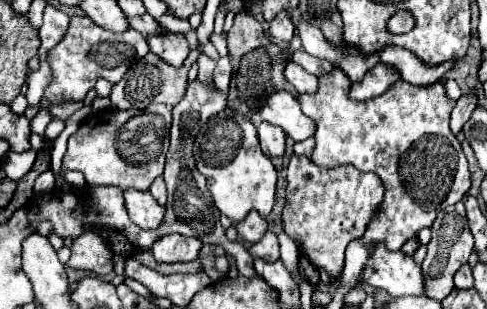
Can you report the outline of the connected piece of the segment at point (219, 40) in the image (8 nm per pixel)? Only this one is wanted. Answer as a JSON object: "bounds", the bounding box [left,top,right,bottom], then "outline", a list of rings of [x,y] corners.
{"bounds":[209,29,228,57],"outline":[[[223,29],[223,32],[221,35],[211,35],[209,39],[211,39],[211,43],[215,45],[215,49],[219,51],[219,55],[221,57],[227,56],[228,55],[228,47],[227,47],[227,31],[228,29]]]}

